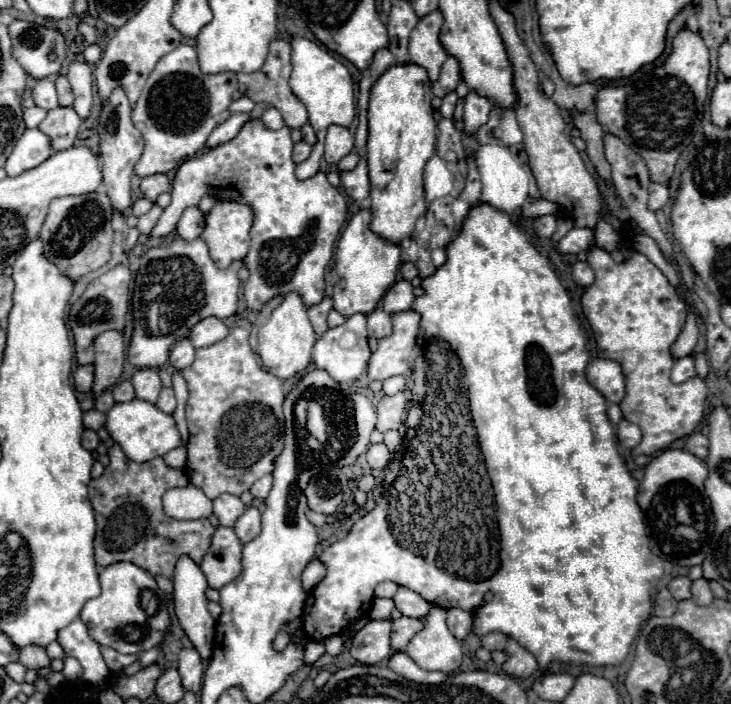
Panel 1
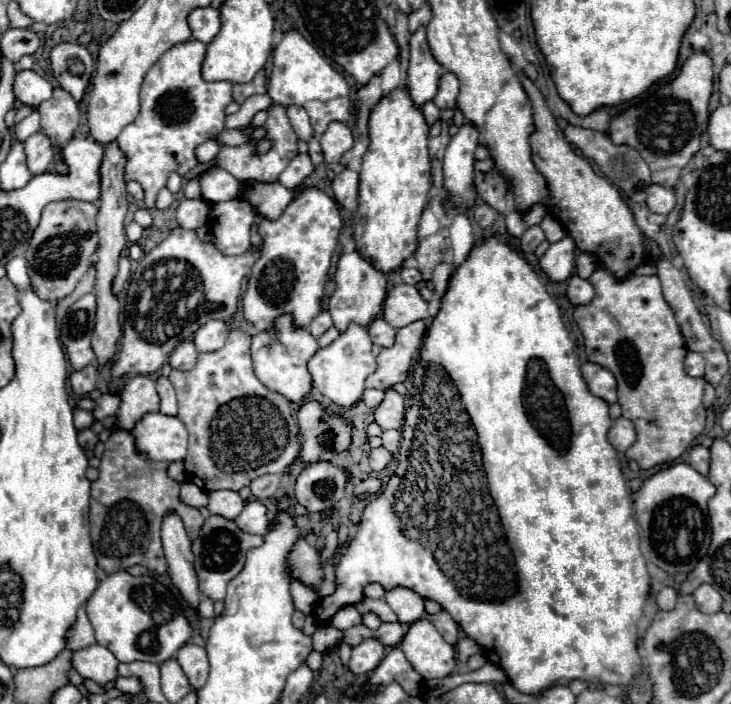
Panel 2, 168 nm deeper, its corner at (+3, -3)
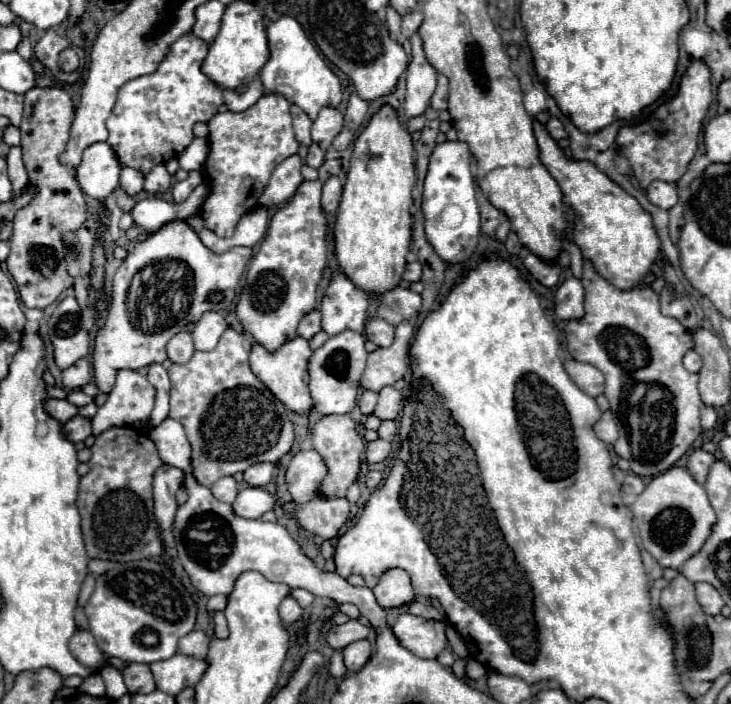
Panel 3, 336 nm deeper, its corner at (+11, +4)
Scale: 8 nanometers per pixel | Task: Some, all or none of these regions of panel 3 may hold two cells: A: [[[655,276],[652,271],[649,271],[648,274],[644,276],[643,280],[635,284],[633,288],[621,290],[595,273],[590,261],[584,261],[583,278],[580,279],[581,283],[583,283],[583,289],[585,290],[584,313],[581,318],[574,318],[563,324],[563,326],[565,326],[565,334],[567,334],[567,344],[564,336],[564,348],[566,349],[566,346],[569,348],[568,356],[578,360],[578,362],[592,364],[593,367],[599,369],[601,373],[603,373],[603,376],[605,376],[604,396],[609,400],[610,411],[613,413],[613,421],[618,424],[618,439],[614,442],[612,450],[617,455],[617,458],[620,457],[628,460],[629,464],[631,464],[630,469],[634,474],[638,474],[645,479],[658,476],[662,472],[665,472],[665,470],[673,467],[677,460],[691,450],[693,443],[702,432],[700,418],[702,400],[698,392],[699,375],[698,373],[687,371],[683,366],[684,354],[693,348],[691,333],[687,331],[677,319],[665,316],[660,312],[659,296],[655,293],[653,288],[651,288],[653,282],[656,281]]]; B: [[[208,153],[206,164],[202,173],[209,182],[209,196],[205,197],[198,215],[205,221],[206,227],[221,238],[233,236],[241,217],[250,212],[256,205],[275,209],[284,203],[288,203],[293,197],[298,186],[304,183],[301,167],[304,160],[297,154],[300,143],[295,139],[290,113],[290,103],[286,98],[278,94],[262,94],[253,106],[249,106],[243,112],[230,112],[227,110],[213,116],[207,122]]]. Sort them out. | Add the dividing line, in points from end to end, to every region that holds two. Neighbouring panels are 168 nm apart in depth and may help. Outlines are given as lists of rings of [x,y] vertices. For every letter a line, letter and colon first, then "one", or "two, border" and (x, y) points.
A: one
B: two, border (296, 153), (285, 157), (272, 170), (266, 185), (258, 195), (257, 204)

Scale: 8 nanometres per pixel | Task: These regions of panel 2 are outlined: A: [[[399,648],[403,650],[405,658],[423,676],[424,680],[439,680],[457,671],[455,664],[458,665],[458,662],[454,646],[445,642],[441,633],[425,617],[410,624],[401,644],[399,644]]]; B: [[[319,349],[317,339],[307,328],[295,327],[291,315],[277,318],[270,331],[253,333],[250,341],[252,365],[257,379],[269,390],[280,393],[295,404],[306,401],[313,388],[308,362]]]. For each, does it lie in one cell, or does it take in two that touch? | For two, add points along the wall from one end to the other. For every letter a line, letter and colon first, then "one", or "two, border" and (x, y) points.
A: one
B: one

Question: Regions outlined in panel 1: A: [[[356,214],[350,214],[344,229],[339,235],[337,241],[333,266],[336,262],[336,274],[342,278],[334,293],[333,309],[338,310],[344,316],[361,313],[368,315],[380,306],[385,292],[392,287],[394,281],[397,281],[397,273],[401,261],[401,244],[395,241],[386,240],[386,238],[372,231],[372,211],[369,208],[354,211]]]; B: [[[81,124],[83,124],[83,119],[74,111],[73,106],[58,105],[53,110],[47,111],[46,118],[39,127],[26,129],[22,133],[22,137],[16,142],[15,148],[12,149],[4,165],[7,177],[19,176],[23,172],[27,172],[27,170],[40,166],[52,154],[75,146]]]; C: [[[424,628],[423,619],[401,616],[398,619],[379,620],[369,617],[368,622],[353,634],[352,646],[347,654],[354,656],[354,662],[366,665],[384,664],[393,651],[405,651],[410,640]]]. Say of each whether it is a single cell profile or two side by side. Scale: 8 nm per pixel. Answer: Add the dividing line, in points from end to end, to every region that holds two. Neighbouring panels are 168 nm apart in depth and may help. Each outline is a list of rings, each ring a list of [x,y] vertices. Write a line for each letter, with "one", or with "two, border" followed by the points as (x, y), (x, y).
A: one
B: two, border (38, 128), (50, 137), (51, 148), (55, 152)
C: two, border (392, 620), (390, 644), (393, 650)

